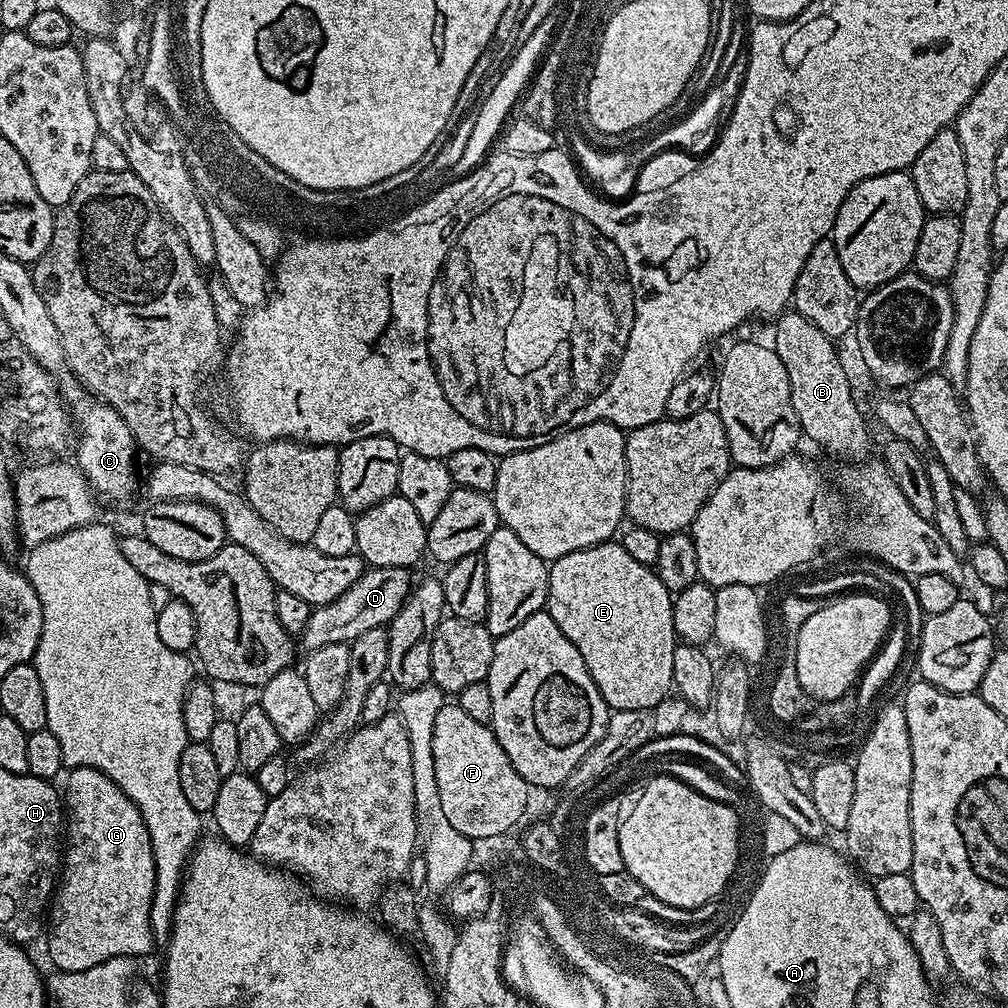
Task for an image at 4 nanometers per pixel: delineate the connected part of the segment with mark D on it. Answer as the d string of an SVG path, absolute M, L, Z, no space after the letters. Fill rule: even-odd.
M369 567L360 575L358 582L354 582L354 586L346 590L346 594L329 604L313 607L310 622L306 622L306 630L302 630L298 638L299 647L305 653L310 653L327 644L351 645L352 641L362 638L366 630L384 628L391 624L412 592L412 574L406 568Z

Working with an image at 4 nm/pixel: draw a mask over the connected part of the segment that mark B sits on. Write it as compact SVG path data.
M795 310L780 313L776 324L774 347L782 366L786 366L786 378L790 378L790 398L794 414L798 414L800 431L820 448L825 448L832 456L844 460L840 462L864 462L869 459L872 436L868 424L852 397L848 385L848 372L836 353L833 337L822 334L814 322L802 318Z

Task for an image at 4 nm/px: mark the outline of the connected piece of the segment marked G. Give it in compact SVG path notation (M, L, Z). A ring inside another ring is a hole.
M73 768L63 777L64 788L62 784L62 804L66 809L66 847L62 852L62 871L58 876L58 883L54 889L54 895L50 900L50 916L52 912L52 921L47 921L46 936L48 932L48 956L52 959L52 968L62 972L81 972L88 970L92 966L98 966L99 963L106 962L107 959L118 958L119 956L130 956L141 958L154 945L152 927L150 926L150 906L154 898L154 850L150 846L150 834L146 830L146 822L142 822L142 814L130 798L118 785L106 774L102 774L96 768Z

